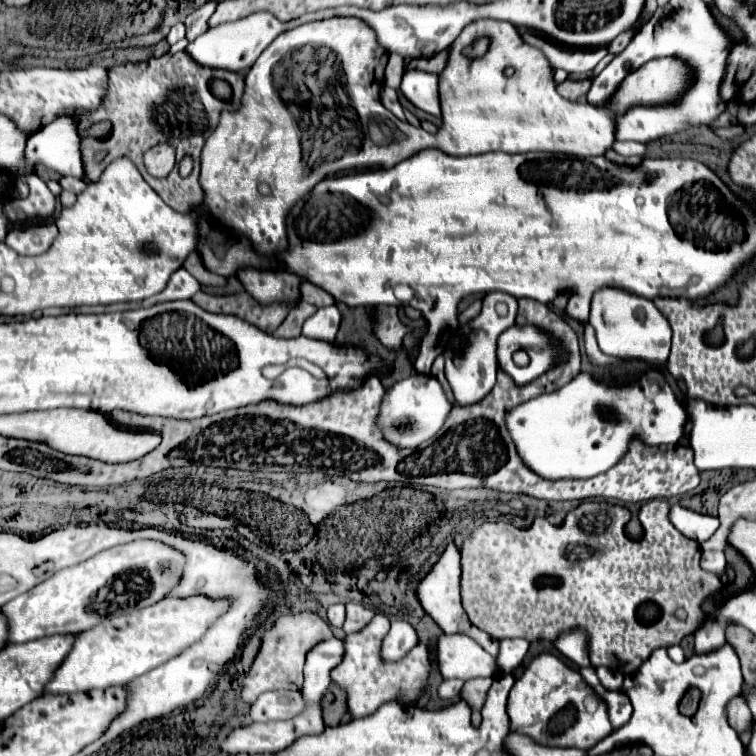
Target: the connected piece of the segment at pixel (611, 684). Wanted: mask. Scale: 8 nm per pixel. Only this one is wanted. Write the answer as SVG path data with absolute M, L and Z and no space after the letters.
M598 666L596 672L598 672L598 678L600 678L600 682L602 682L604 688L608 688L608 690L620 690L620 682L624 678L620 670L612 670L612 668Z

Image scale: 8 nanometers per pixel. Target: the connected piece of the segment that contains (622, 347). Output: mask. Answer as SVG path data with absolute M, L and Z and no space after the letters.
M602 288L592 296L592 308L588 322L596 330L598 346L604 354L616 358L638 358L650 364L665 364L668 360L672 329L662 312L654 306L652 300L634 296L618 288Z

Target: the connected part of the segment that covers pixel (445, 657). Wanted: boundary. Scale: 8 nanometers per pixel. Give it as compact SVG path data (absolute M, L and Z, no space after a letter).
M442 634L438 640L438 666L444 678L496 678L498 664L478 642L466 634Z

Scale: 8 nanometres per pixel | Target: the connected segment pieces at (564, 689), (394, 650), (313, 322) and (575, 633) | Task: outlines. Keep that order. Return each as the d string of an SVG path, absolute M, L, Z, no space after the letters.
M540 654L526 666L524 674L514 682L510 690L510 730L530 736L532 740L544 746L590 750L594 744L598 744L614 730L604 704L598 706L594 714L586 710L584 700L592 694L594 690L580 678L580 672L568 668L554 654Z
M394 620L392 628L386 634L384 644L382 644L382 658L396 662L396 660L404 658L408 654L408 650L412 646L416 646L416 642L418 642L416 630L404 620Z
M326 306L326 308L318 308L316 314L310 316L304 322L302 334L308 336L308 338L334 342L338 326L340 326L340 312L338 312L338 308L336 306Z
M572 628L562 632L556 640L554 646L566 656L570 658L574 664L578 666L588 666L590 658L588 658L588 646L586 646L588 634L584 634L584 630L580 628Z

